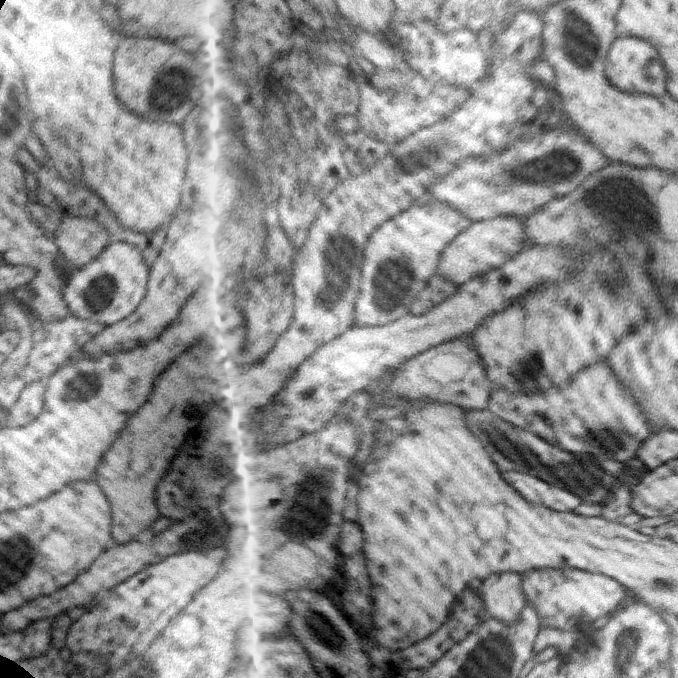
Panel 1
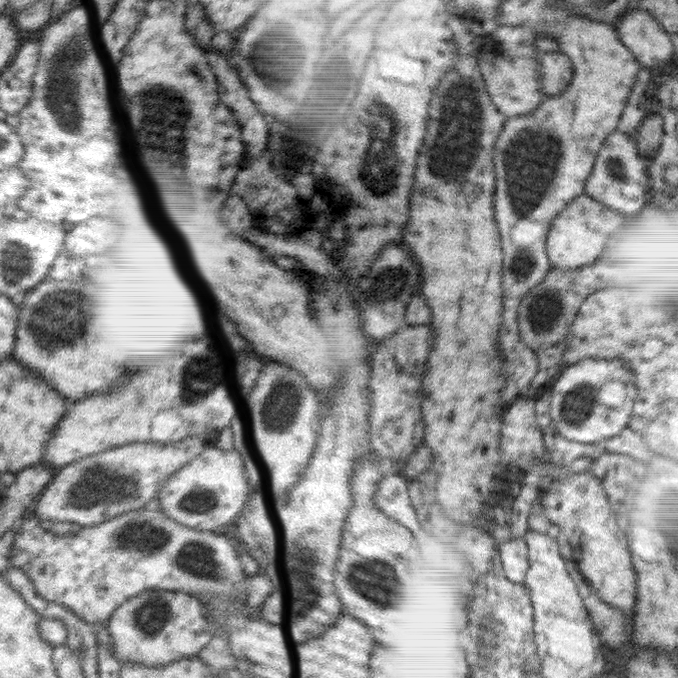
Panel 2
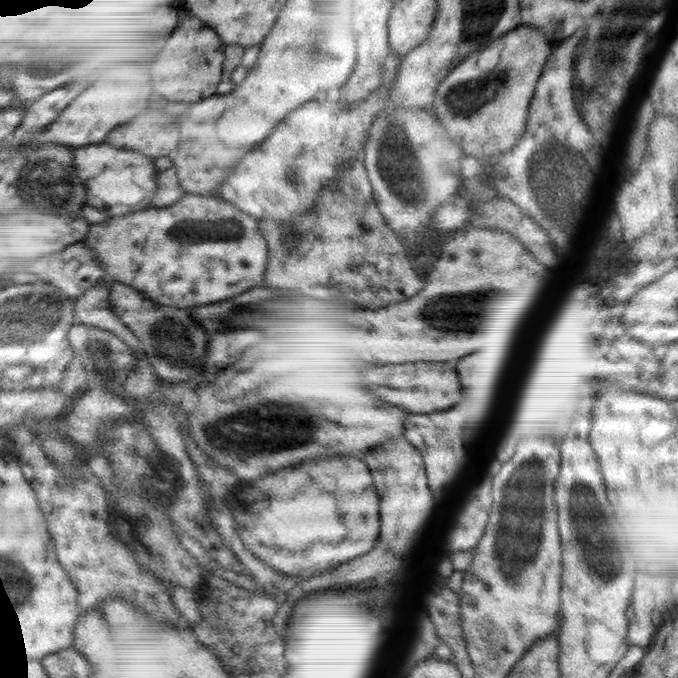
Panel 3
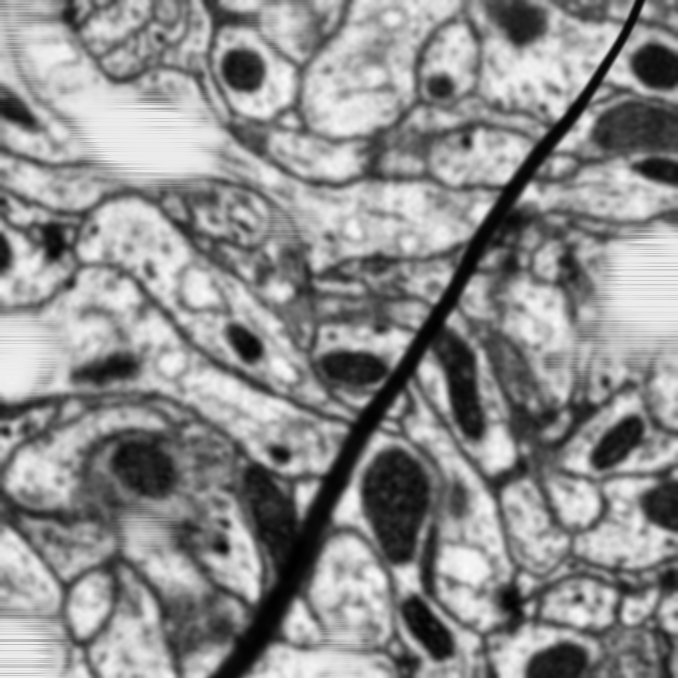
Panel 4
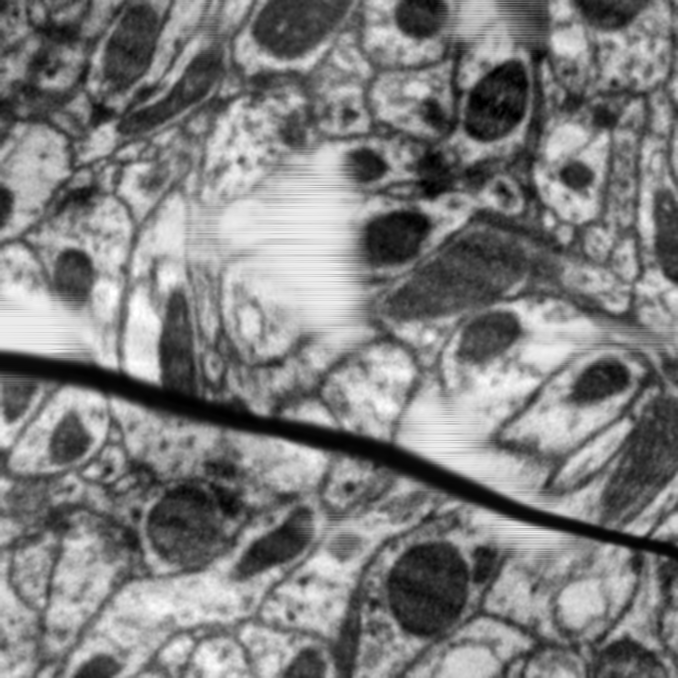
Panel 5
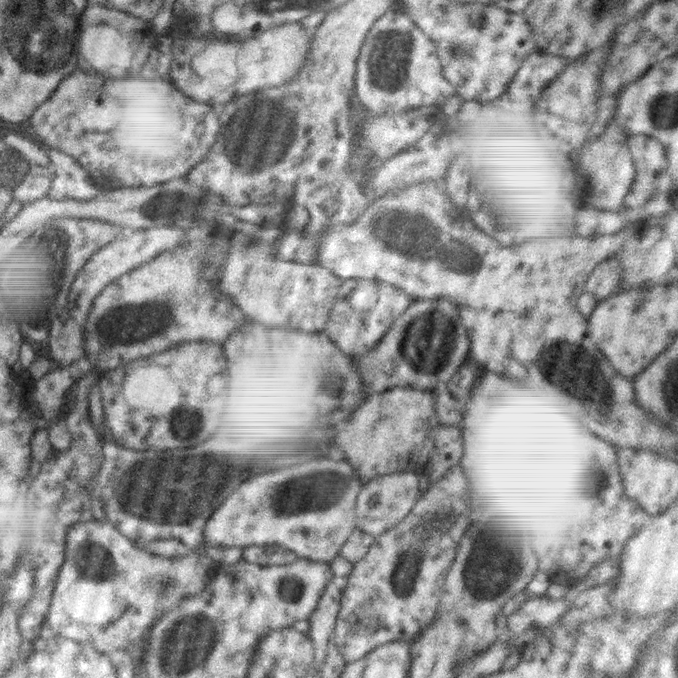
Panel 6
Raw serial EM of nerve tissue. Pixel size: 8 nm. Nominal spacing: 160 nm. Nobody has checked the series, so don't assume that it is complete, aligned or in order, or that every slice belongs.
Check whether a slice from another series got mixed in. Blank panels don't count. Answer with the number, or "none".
none

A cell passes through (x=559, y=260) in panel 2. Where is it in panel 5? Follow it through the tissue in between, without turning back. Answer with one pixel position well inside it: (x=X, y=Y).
(x=74, y=427)

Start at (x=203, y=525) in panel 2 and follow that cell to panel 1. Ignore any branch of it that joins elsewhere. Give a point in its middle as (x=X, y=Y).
(x=523, y=176)

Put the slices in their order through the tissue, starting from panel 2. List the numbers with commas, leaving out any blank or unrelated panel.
2, 1, 4, 5, 6, 3

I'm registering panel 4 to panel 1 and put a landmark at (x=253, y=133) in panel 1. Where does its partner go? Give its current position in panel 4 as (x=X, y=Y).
(x=407, y=207)

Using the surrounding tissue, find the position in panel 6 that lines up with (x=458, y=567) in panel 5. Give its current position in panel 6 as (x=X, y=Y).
(x=223, y=153)

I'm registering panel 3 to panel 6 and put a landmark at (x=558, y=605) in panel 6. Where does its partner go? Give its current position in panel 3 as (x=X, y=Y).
(x=672, y=580)

